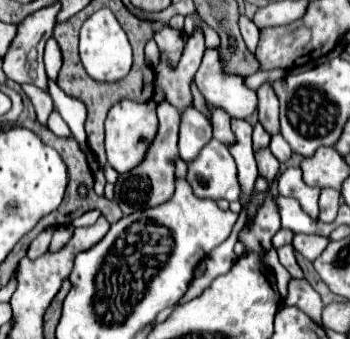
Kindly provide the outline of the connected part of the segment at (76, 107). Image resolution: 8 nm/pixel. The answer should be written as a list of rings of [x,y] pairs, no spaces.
[[[48,81],[48,93],[54,101],[54,109],[62,115],[62,119],[66,121],[66,125],[70,127],[70,131],[77,139],[83,153],[88,151],[85,132],[85,121],[87,118],[87,109],[84,103],[76,101],[74,97],[66,95],[54,81]]]

